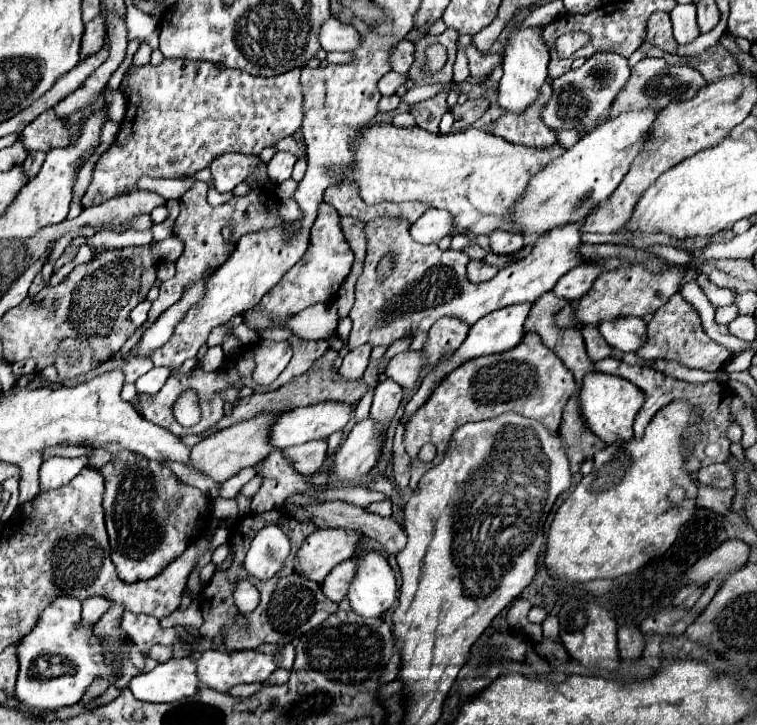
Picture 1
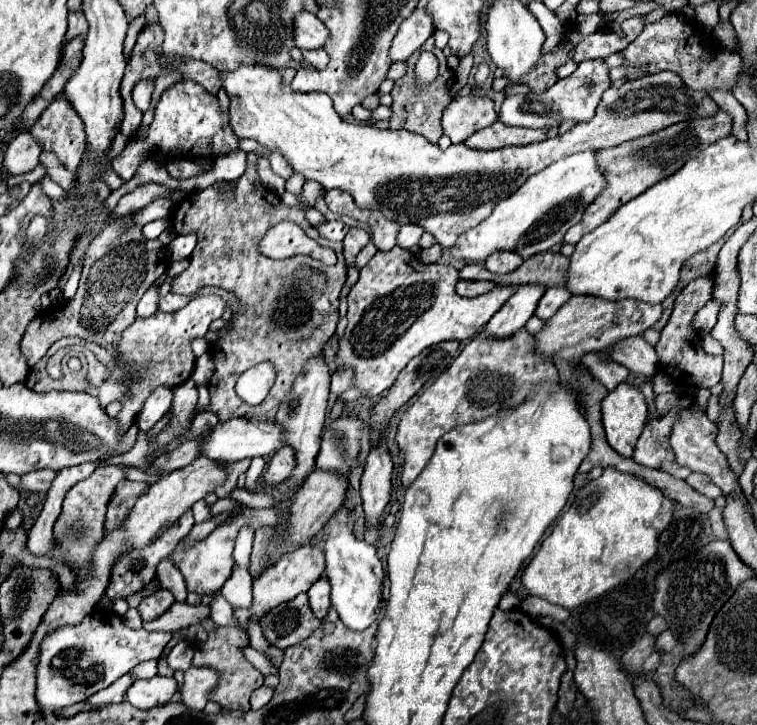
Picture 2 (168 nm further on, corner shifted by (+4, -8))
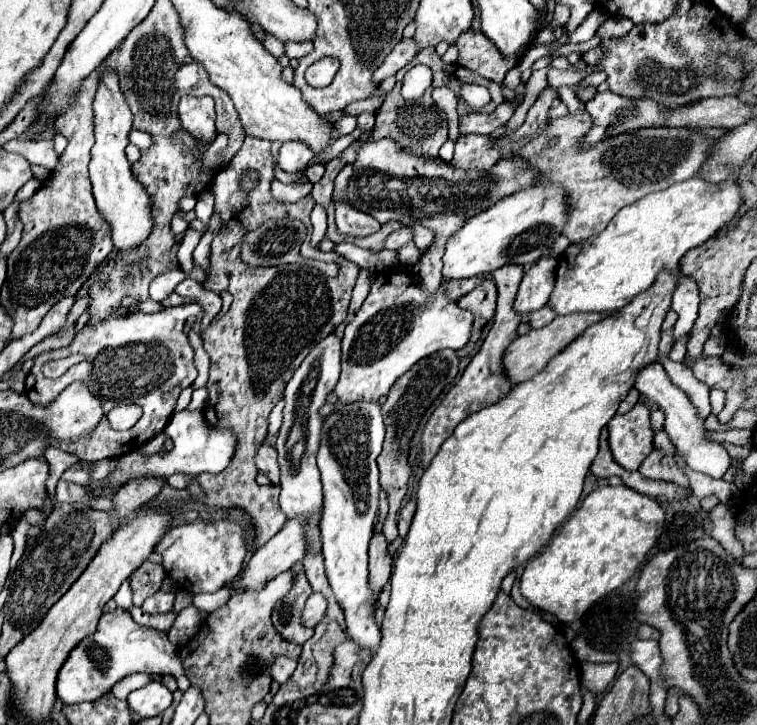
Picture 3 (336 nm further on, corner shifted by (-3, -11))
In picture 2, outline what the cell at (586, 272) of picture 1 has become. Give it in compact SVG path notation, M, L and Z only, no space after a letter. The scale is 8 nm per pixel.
M548 287L546 293L542 295L542 299L538 301L536 315L544 321L550 319L562 307L562 303L566 303L570 297L572 297L572 293L566 291L566 287Z

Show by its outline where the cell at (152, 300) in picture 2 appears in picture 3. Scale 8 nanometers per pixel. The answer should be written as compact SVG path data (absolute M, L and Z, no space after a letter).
M179 268L167 270L167 272L159 274L159 276L151 282L151 286L149 286L149 296L151 296L151 300L161 302L163 298L167 298L183 278L185 278L185 274L183 274Z

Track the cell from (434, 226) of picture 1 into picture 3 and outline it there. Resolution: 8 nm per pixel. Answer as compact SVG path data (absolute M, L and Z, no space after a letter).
M405 226L405 228L399 228L399 230L395 230L395 232L391 232L387 238L385 238L385 248L387 250L397 250L397 248L401 248L403 244L407 244L407 242L411 242L413 240L413 236L411 236L411 230Z

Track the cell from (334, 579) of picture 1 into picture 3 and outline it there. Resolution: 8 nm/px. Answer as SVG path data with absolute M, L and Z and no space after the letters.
M313 592L313 594L307 598L305 608L303 608L303 614L301 614L301 622L303 622L303 626L307 626L307 628L315 628L317 622L323 618L325 608L327 608L327 602L325 602L323 594Z

